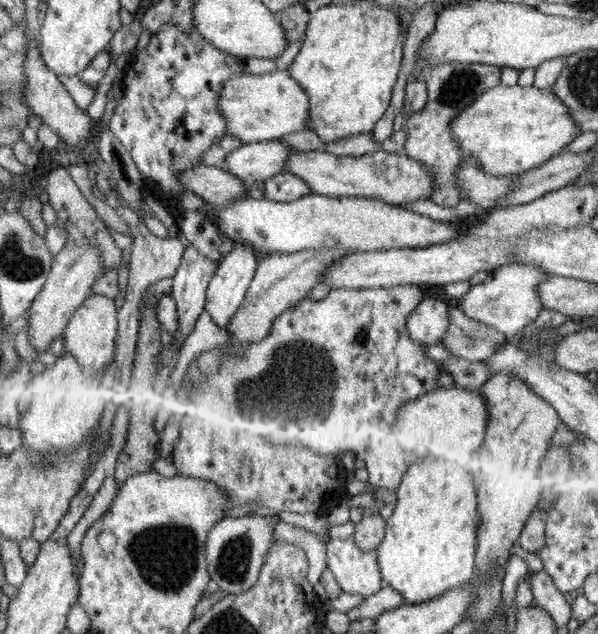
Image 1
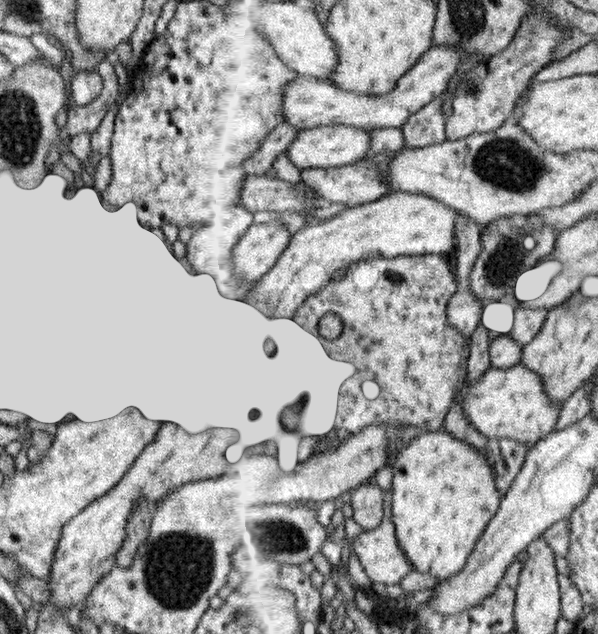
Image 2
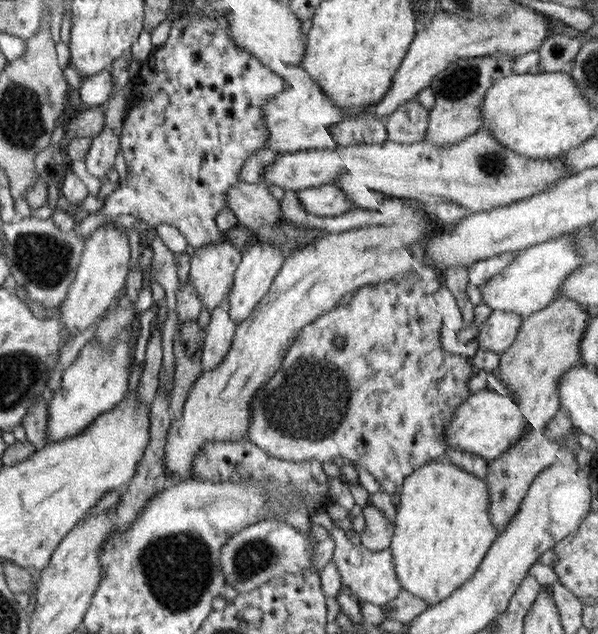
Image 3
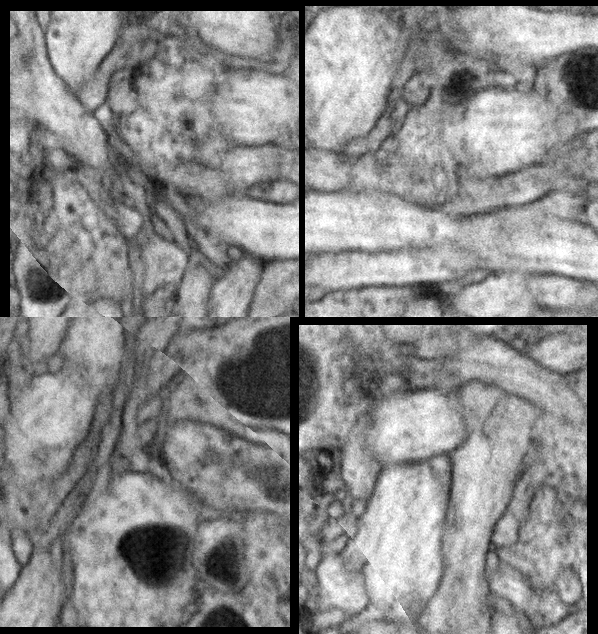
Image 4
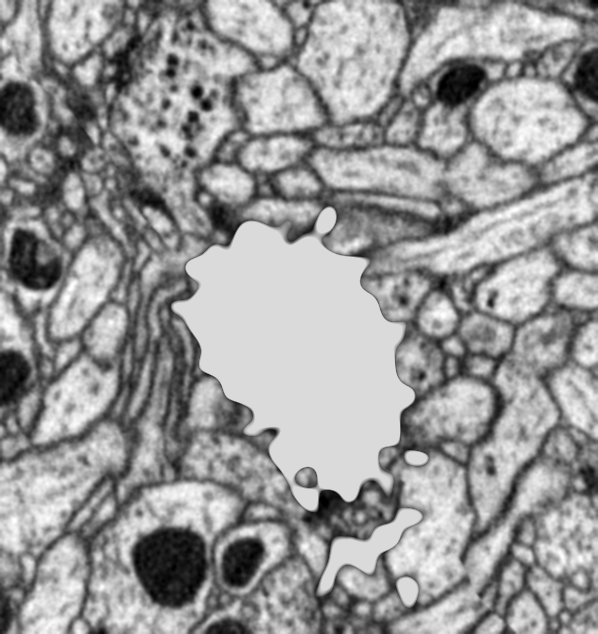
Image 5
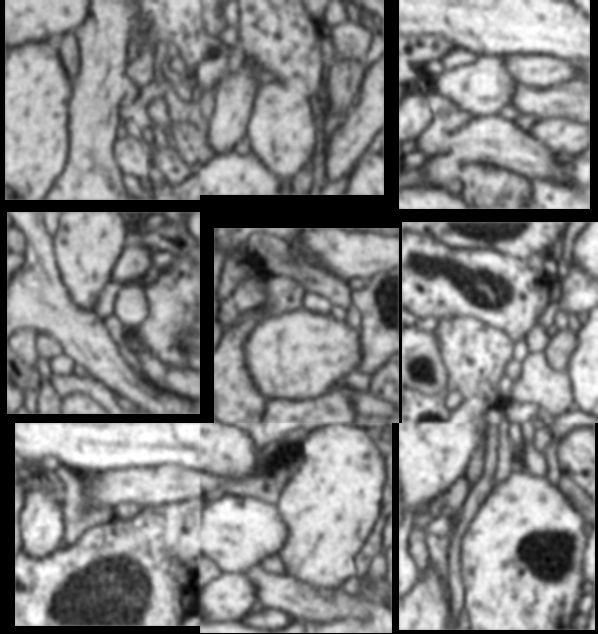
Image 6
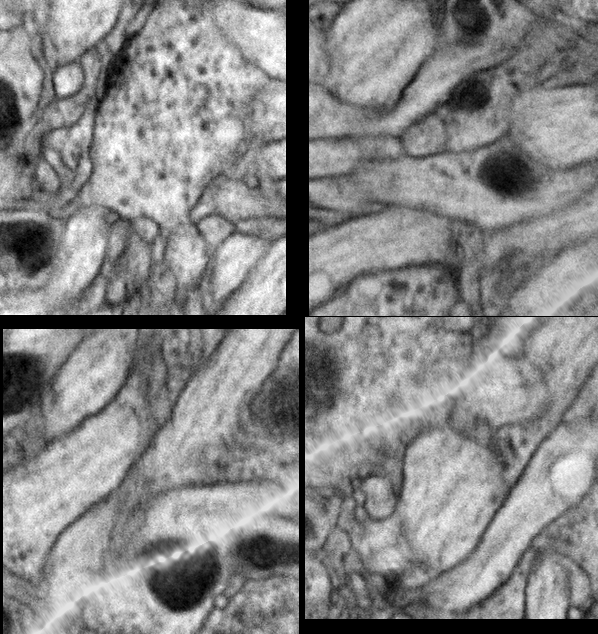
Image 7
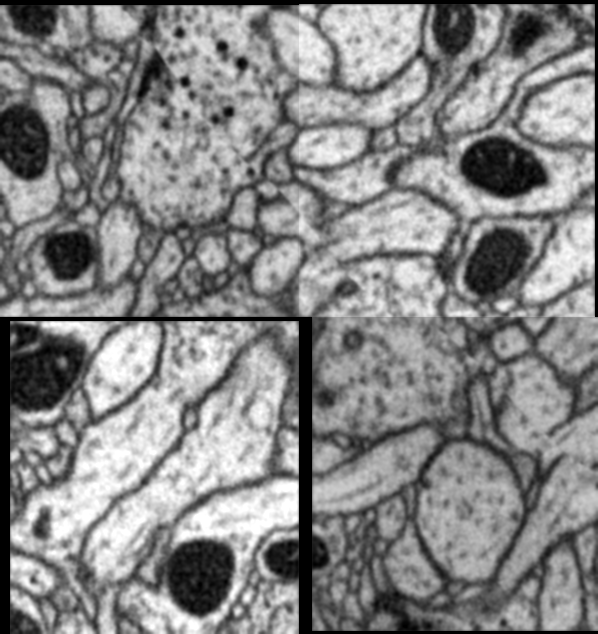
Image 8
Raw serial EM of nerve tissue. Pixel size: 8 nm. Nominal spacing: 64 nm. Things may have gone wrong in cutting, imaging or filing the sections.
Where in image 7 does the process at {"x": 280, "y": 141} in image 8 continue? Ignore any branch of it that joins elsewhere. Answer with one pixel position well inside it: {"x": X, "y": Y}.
{"x": 240, "y": 163}

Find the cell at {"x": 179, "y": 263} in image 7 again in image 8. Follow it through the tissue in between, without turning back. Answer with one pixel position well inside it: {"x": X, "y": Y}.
{"x": 213, "y": 252}

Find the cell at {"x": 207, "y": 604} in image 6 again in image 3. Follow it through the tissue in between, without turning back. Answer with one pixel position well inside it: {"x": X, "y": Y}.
{"x": 298, "y": 171}

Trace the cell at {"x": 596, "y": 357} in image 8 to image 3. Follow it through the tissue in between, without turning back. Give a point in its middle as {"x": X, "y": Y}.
{"x": 549, "y": 344}

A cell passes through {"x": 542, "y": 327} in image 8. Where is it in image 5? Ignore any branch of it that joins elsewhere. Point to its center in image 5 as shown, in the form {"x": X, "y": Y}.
{"x": 484, "y": 335}

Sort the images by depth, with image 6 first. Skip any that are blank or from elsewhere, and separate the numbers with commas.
6, 4, 1, 5, 3, 7, 2, 8

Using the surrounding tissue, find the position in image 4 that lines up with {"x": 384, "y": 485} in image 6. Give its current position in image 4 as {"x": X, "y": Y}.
{"x": 391, "y": 69}

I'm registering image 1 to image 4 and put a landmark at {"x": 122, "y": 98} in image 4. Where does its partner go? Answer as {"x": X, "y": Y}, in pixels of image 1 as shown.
{"x": 115, "y": 95}

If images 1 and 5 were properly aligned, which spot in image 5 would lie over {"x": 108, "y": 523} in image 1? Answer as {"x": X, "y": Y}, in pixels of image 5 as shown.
{"x": 108, "y": 529}

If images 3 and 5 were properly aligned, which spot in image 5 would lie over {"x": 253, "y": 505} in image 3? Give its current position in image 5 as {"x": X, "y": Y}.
{"x": 251, "y": 502}

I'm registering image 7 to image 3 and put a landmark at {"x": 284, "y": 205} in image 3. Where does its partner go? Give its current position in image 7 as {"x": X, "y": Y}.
{"x": 257, "y": 196}

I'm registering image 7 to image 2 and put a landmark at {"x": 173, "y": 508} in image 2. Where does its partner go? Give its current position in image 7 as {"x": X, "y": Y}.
{"x": 171, "y": 515}

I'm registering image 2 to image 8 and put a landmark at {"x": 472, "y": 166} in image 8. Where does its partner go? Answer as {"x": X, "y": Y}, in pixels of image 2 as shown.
{"x": 485, "y": 164}

